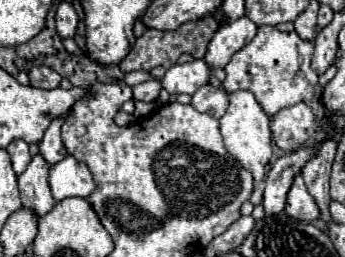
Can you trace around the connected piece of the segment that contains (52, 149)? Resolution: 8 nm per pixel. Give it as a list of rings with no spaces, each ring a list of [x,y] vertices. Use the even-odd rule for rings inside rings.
[[[54,119],[50,123],[50,127],[46,129],[46,133],[44,133],[44,139],[40,141],[40,151],[38,153],[50,165],[54,165],[54,163],[58,163],[66,157],[66,149],[64,149],[62,139],[60,139],[60,125],[62,123],[64,123],[64,119]]]

